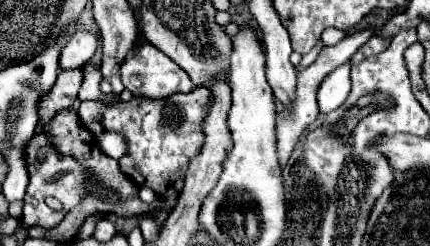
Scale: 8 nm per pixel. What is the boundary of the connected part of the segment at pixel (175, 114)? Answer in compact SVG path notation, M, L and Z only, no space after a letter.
M195 87L189 93L173 93L165 99L133 97L127 103L81 101L77 113L85 125L99 121L105 131L115 131L123 135L127 141L127 153L119 159L119 169L139 187L149 187L161 201L171 203L183 191L189 161L197 153L201 153L205 141L201 123L207 115L207 105L211 101L211 91L207 91L205 87Z

